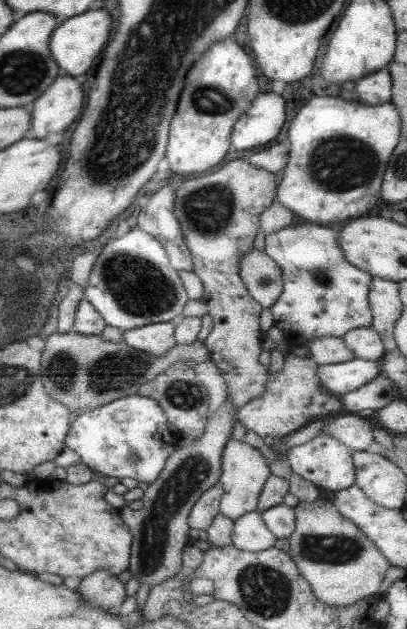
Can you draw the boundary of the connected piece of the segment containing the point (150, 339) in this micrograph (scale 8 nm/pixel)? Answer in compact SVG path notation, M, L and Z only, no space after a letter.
M178 321L157 322L124 331L124 342L137 350L165 356L178 343L175 338Z

